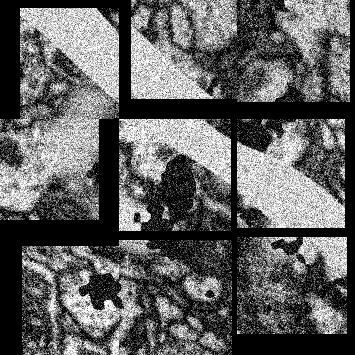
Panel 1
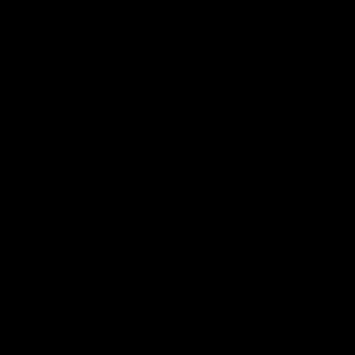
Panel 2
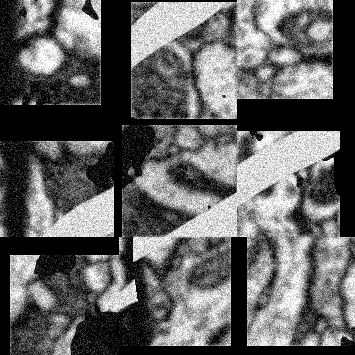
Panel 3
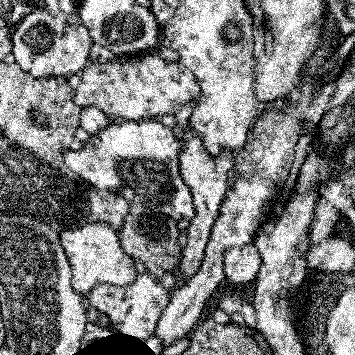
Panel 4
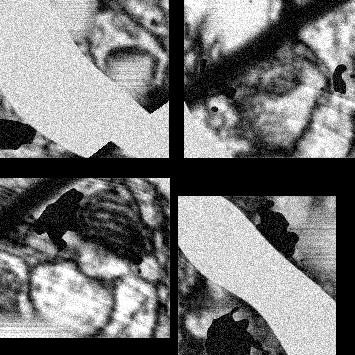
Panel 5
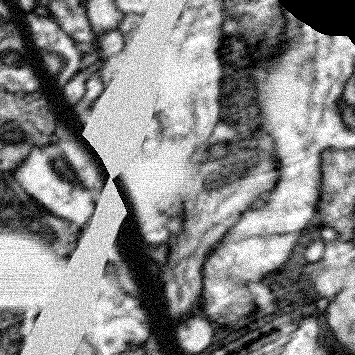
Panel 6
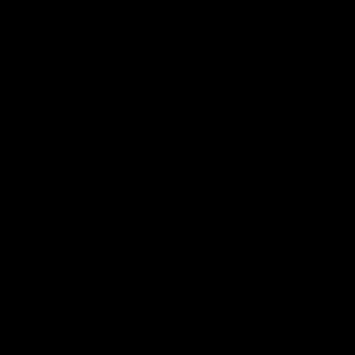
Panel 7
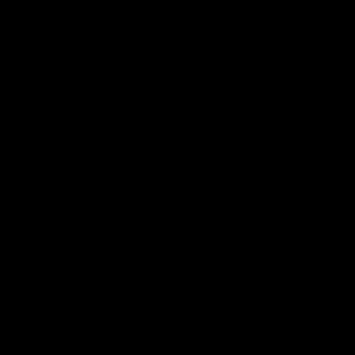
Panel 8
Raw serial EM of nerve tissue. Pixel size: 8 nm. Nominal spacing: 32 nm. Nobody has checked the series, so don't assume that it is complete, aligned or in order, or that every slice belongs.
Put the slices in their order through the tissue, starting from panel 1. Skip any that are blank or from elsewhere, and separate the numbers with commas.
1, 5, 6, 3, 4

